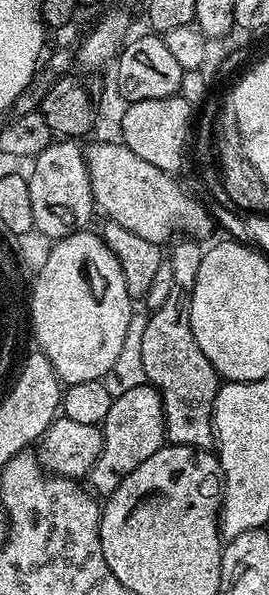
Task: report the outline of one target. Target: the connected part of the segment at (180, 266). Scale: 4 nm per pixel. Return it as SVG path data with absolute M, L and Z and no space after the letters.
M194 238L179 239L174 249L169 249L168 263L172 266L172 291L164 306L147 315L140 355L144 362L146 383L158 391L164 406L166 439L171 444L209 449L212 444L212 417L214 399L220 387L218 371L204 358L204 350L196 346L192 334L192 290L196 274L200 271L203 245Z

